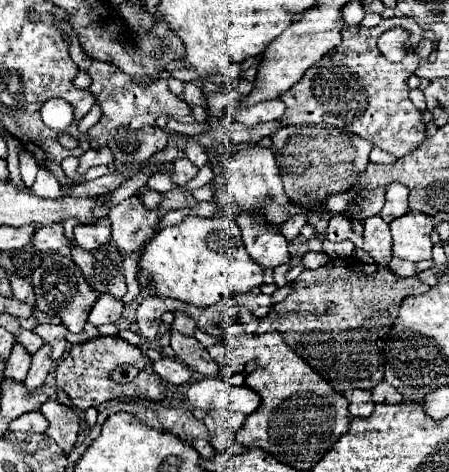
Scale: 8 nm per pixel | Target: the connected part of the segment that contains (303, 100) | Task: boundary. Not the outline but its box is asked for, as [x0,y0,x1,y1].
[281,16,425,158]

